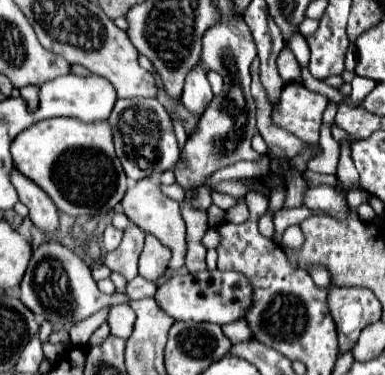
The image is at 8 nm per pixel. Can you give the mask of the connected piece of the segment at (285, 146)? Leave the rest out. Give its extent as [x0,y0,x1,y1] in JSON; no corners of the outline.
[251,59,305,159]

